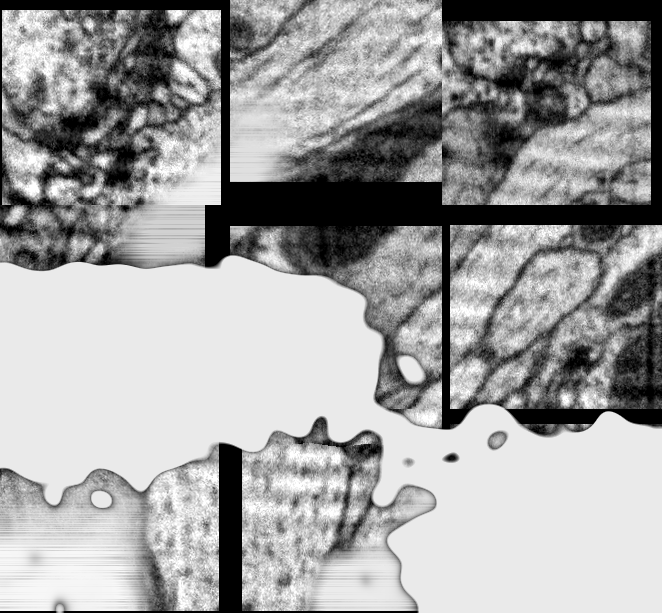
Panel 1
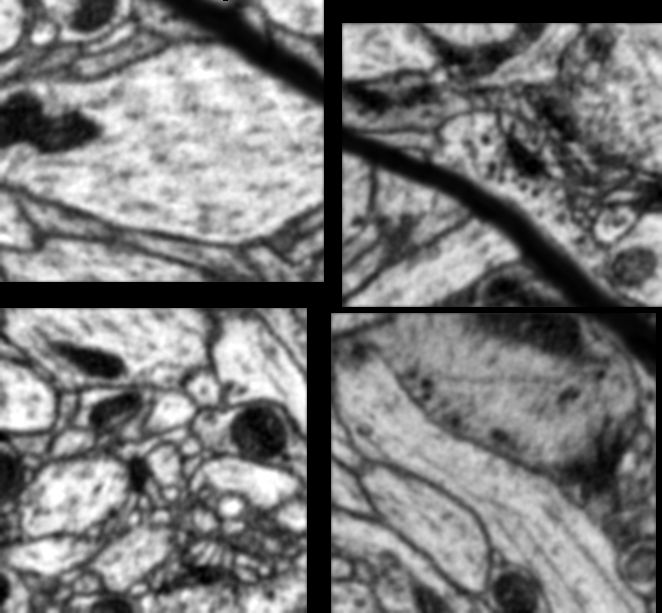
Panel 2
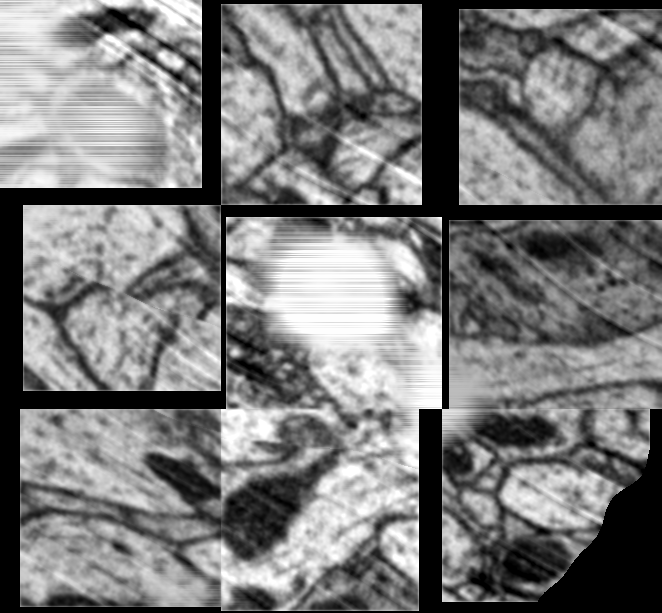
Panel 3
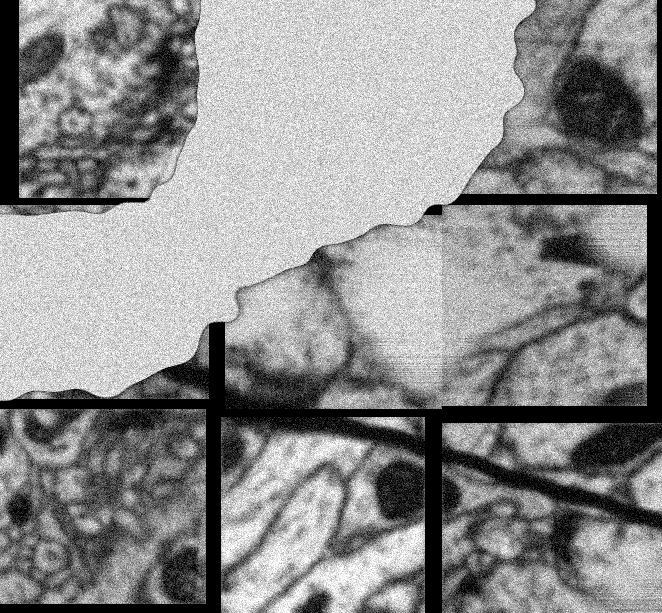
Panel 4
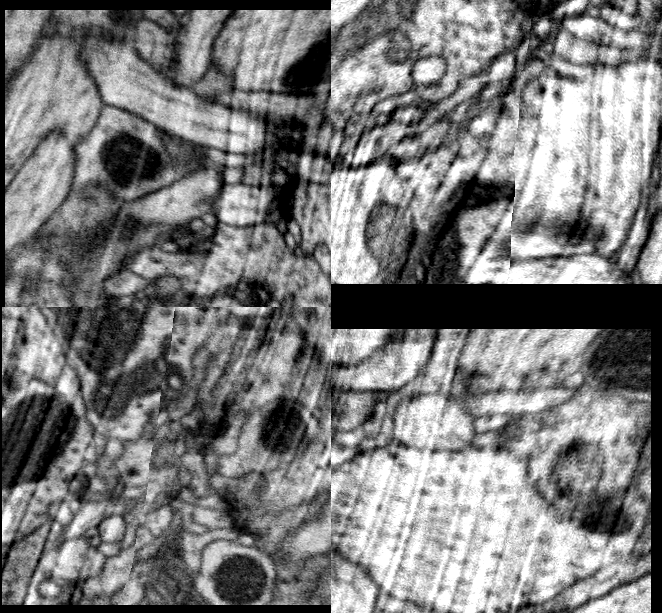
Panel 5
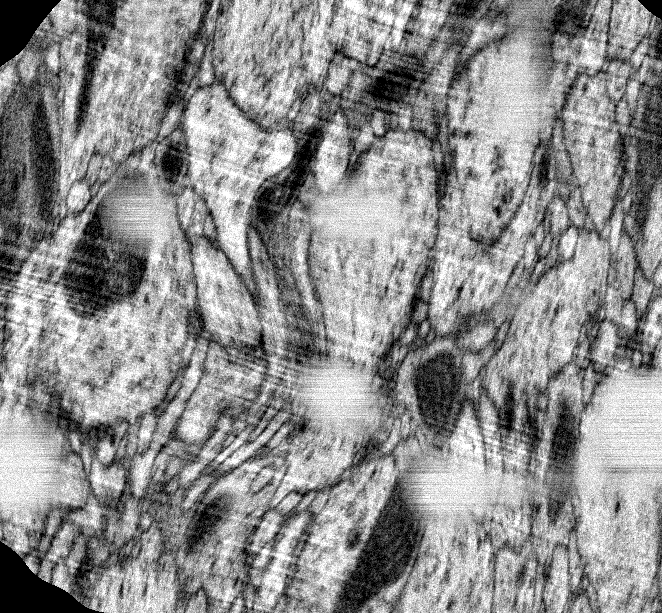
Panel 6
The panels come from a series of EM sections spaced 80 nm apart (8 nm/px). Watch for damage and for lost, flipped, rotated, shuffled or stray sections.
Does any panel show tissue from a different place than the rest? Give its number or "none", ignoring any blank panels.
6

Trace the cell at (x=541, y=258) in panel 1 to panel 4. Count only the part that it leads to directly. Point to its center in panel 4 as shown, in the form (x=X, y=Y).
(x=298, y=538)

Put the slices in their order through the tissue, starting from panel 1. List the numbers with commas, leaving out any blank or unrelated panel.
1, 2, 3, 4, 5

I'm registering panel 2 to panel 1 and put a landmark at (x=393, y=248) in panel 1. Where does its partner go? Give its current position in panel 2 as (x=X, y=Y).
(x=480, y=352)

